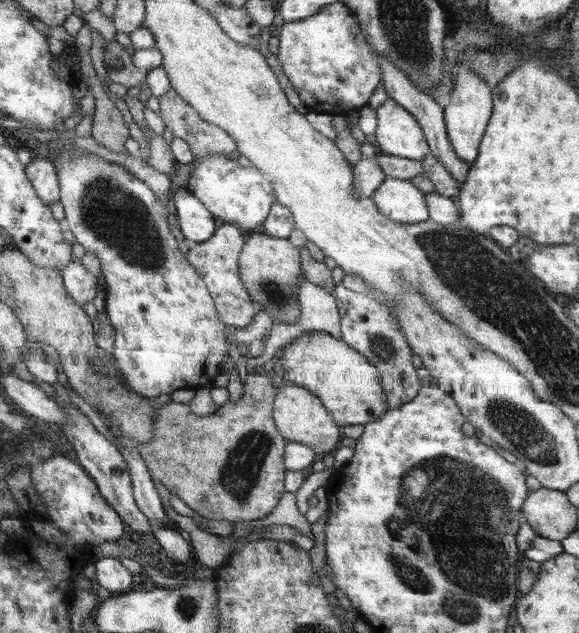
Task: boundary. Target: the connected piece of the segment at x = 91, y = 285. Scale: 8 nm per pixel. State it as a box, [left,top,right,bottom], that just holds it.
[61,259,102,305]

